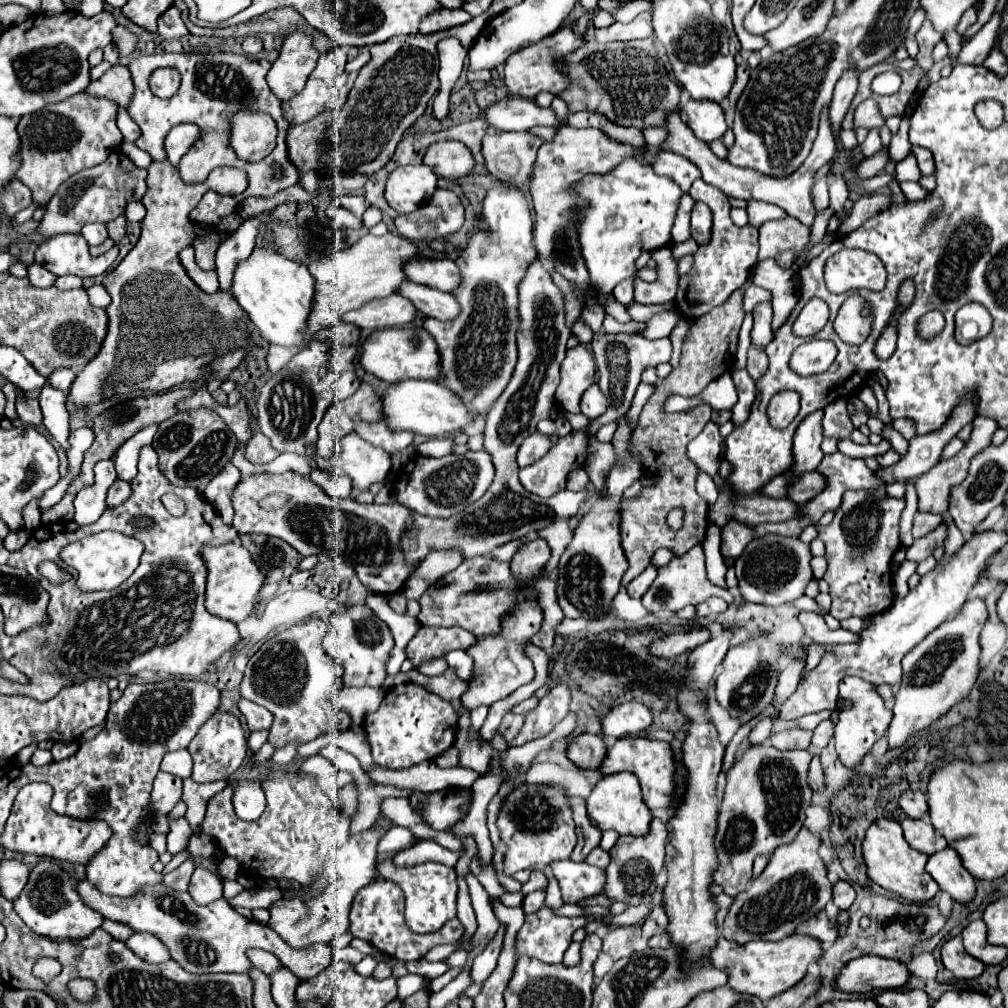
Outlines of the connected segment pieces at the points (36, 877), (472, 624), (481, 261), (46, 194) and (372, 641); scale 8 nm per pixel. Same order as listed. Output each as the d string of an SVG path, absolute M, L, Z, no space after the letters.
M43 859L41 863L37 863L33 867L25 889L21 891L19 899L15 901L15 911L33 933L39 933L39 935L55 939L55 941L85 939L95 929L99 929L105 921L103 915L99 915L97 911L91 911L89 907L83 905L79 895L75 895L73 879L51 859Z
M487 555L479 559L469 559L461 563L461 569L455 569L453 573L447 575L447 587L437 587L431 585L423 597L419 599L421 603L421 613L417 615L421 625L427 627L463 627L471 631L473 635L485 635L485 633L497 633L499 631L499 621L501 615L511 611L515 607L515 579L509 571L509 563L499 563L491 561Z
M497 185L487 191L481 211L481 225L471 229L467 247L455 259L461 269L461 283L451 295L459 301L461 313L451 321L425 317L423 327L433 335L441 355L439 383L455 393L477 417L485 417L501 397L517 365L519 283L527 267L537 259L533 247L533 221L525 195L511 185Z
M79 93L19 119L17 133L21 137L21 167L15 177L31 189L35 205L47 205L71 175L103 163L123 143L115 117L117 103Z
M351 607L331 615L331 625L323 641L327 655L343 667L345 687L381 687L387 677L387 659L393 649L393 637L389 627L367 607Z

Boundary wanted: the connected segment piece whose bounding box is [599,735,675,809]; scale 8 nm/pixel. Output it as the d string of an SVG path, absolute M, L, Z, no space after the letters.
M647 735L621 737L613 745L607 747L607 755L605 755L599 771L603 775L607 775L607 773L619 773L619 771L631 771L631 773L635 773L635 777L639 779L641 791L643 791L643 801L651 809L669 807L669 803L673 801L675 761L673 761L673 753L671 753L669 743L655 741L655 739L647 737Z

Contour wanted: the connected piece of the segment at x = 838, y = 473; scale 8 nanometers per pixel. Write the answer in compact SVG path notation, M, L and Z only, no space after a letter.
M839 451L833 453L833 455L825 455L823 461L821 461L821 467L817 467L817 471L827 477L827 487L809 503L799 505L799 517L793 519L791 523L785 523L785 535L789 535L789 537L799 537L801 529L809 525L815 525L817 521L820 521L821 515L825 511L835 511L841 503L843 491L847 491L847 489L873 489L873 487L883 485L879 479L873 477L871 469L867 469L863 459L853 459L853 457L847 457Z

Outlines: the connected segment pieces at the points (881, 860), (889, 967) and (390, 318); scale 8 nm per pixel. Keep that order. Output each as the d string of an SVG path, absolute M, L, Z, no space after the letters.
M881 819L867 829L867 837L863 841L863 859L867 865L867 875L873 883L881 885L891 893L897 893L899 897L911 903L927 903L939 891L935 879L925 871L925 863L929 857L907 845L907 841L903 839L901 825L897 821Z
M865 955L849 961L839 977L837 989L845 993L871 993L885 989L901 989L911 977L909 967L903 961L887 959L879 955Z
M389 295L385 299L373 299L359 309L347 311L341 319L363 331L375 331L385 327L403 327L415 319L415 313L417 311L411 307L411 301L399 295Z

